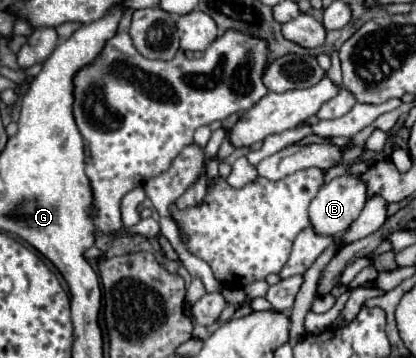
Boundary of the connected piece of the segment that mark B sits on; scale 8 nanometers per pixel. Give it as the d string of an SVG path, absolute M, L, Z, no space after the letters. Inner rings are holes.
M358 176L334 178L310 202L310 224L316 234L338 236L358 218L364 204L366 186Z

